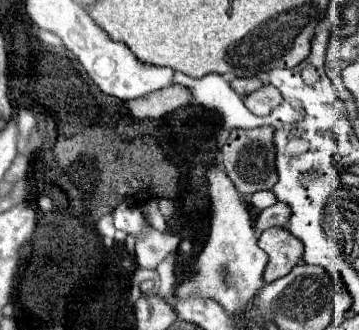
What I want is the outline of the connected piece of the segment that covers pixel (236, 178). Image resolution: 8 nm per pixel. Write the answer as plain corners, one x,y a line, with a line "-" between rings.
254,127
254,129
234,129
230,131
230,137
222,145
222,165
226,169
226,175
236,185
236,189
242,195
252,195
260,189
272,189
278,181
276,173
276,147
274,147
274,127

